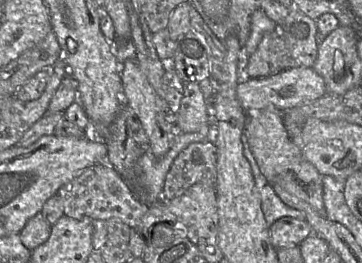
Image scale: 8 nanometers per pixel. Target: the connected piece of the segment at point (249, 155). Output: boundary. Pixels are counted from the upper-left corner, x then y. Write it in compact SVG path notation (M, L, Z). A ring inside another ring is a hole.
M244 133L241 136L241 141L243 144L244 155L251 167L254 184L260 196L261 209L267 224L270 226L276 220L282 217L292 217L296 219L306 220L304 213L298 209L287 206L274 192L272 185L261 173L256 159L254 158L254 155L248 144L247 137Z

